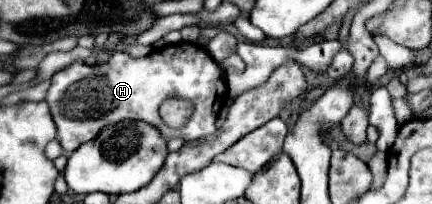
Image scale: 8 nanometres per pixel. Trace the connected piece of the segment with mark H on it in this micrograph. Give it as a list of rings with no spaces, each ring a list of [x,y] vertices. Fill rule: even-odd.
[[[177,43],[141,59],[133,59],[127,53],[115,53],[109,59],[111,61],[103,65],[73,63],[51,77],[47,103],[57,125],[57,139],[65,153],[73,153],[105,125],[123,119],[143,119],[159,127],[167,139],[183,137],[185,141],[193,141],[217,131],[215,121],[223,109],[223,101],[227,101],[227,85],[225,73],[203,45]],[[167,97],[193,103],[193,115],[181,129],[171,129],[159,115],[159,107]]]

